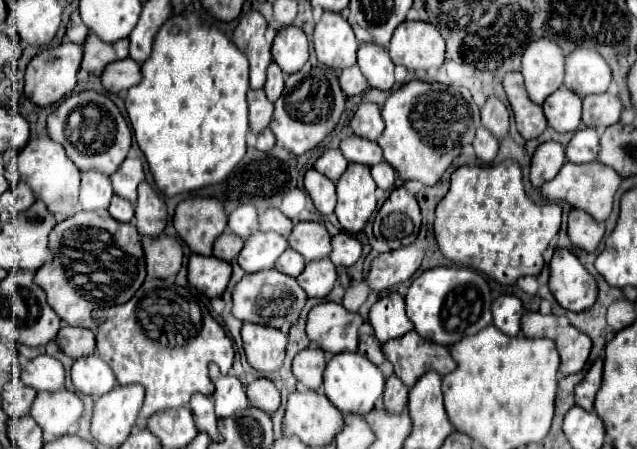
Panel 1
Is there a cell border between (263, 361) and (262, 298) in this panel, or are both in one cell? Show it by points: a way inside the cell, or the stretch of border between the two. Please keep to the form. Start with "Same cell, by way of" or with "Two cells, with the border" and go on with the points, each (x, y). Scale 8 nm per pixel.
Two cells, with the border (243, 323), (255, 323), (258, 325), (265, 325), (268, 327), (273, 327), (275, 330), (287, 334)

